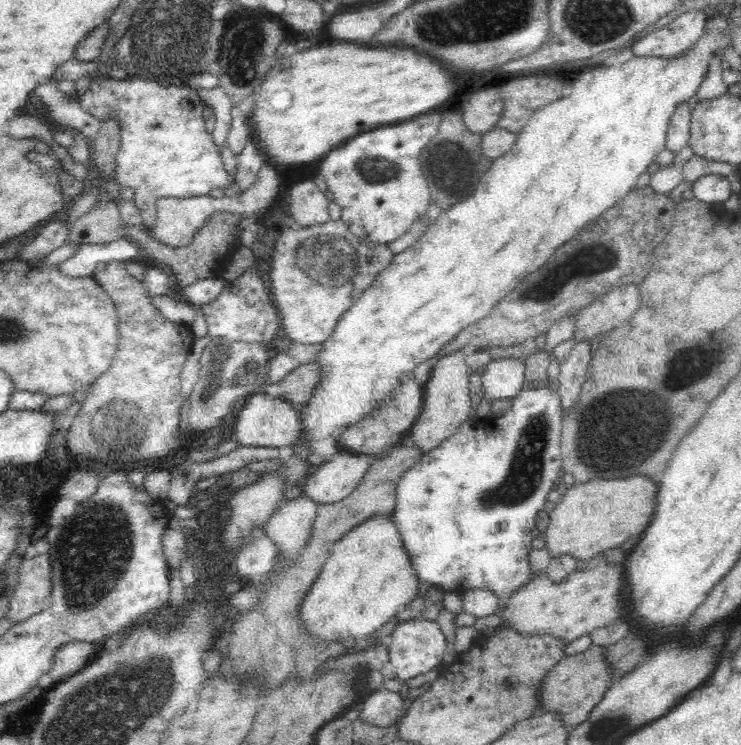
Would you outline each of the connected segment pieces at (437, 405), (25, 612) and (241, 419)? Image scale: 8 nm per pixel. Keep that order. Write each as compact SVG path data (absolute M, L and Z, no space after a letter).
M461 349L441 356L437 360L436 366L431 370L429 380L424 385L420 416L412 425L408 435L408 440L416 445L423 455L437 448L469 419L472 398L468 386L470 386L470 372L466 364L466 354Z
M48 553L23 559L19 582L8 604L5 617L13 624L48 608L52 592L52 565Z
M258 392L246 399L242 410L236 414L232 426L232 440L239 446L263 446L264 448L281 448L300 444L303 437L301 410L296 410L289 402L278 402L274 396Z

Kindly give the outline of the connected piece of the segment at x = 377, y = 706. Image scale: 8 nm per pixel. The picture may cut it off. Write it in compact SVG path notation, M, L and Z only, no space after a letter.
M385 688L376 689L366 696L366 700L360 705L359 719L372 726L387 727L401 716L402 706L404 698L399 693Z

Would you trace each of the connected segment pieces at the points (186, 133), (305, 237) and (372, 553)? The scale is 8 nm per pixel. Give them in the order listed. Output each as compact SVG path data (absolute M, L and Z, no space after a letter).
M126 77L125 79L91 79L88 90L80 95L80 100L78 100L79 106L85 112L92 114L100 122L104 122L106 118L115 118L119 122L120 127L120 144L119 151L117 152L117 157L115 160L116 166L113 171L113 181L116 182L119 186L125 186L126 188L132 188L134 190L133 200L135 205L138 207L139 215L142 217L141 226L144 229L147 229L151 233L152 228L155 224L155 219L157 218L157 200L161 198L173 198L173 199L183 199L183 198L192 198L195 196L204 196L208 195L210 190L215 188L220 188L223 191L227 188L230 183L230 179L234 179L233 176L229 176L224 169L224 163L220 157L220 152L212 140L212 135L204 129L203 112L205 99L204 95L196 90L192 90L187 84L178 84L173 83L170 85L161 85L159 82L152 82L151 80L146 80L144 78L138 77Z
M342 219L282 229L274 244L268 278L273 302L282 316L284 336L293 343L323 343L334 332L336 320L362 296L394 256L388 245L364 241L350 233Z
M391 513L384 517L364 520L332 546L330 556L322 565L320 575L300 603L299 624L305 626L307 634L314 636L315 643L317 640L344 642L350 636L361 640L384 626L392 616L397 616L413 598L417 597L420 579L416 577L410 557L404 550L403 542L392 520L393 516Z

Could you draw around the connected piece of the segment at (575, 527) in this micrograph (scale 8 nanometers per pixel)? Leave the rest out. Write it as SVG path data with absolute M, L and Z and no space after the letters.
M635 475L624 480L590 478L568 487L566 494L548 514L549 523L544 534L545 549L552 558L571 556L576 560L598 560L606 550L620 547L626 538L640 535L656 512L658 479Z

